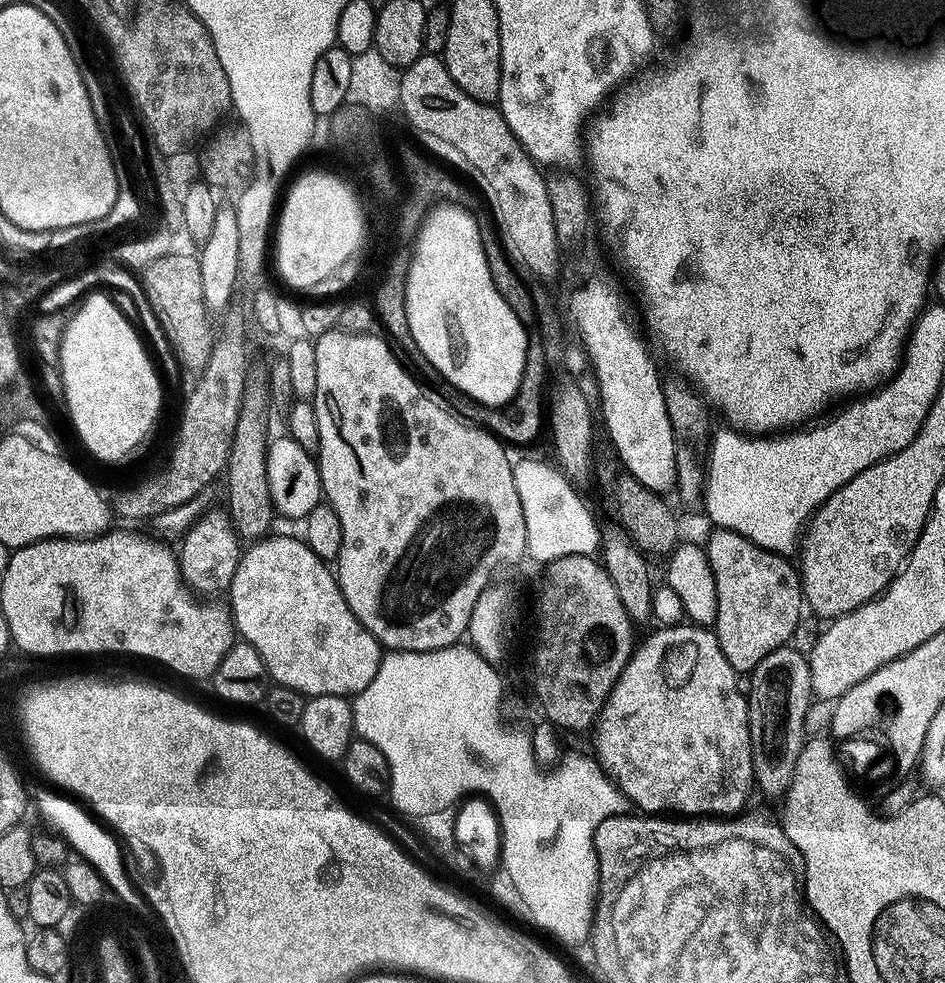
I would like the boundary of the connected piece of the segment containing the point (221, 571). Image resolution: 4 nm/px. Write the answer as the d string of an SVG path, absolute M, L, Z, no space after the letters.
M208 510L197 520L189 532L184 533L179 541L180 575L193 592L212 598L215 597L212 596L215 592L227 593L241 555L242 542L232 528L232 520L228 517L227 511L212 512L212 510Z

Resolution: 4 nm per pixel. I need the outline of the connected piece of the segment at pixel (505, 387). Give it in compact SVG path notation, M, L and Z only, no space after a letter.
M439 203L428 212L423 227L418 230L414 243L411 245L411 260L409 262L408 276L405 278L405 310L406 318L409 319L410 334L414 342L418 344L418 350L429 360L429 369L442 374L444 379L454 385L457 392L464 392L478 403L484 404L487 408L503 408L514 398L518 390L518 382L522 380L522 370L528 353L528 342L530 339L529 329L518 318L518 314L511 309L508 298L499 292L498 286L494 284L494 278L490 274L490 266L487 265L486 254L483 252L482 238L479 237L478 222L475 215L457 204Z

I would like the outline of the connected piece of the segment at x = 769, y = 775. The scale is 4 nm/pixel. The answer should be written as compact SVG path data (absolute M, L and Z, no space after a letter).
M784 645L766 654L750 675L753 682L748 697L748 725L752 744L752 779L759 791L761 788L766 795L780 798L788 791L790 778L794 778L794 766L798 766L798 754L806 741L805 716L813 695L807 657L794 647Z

